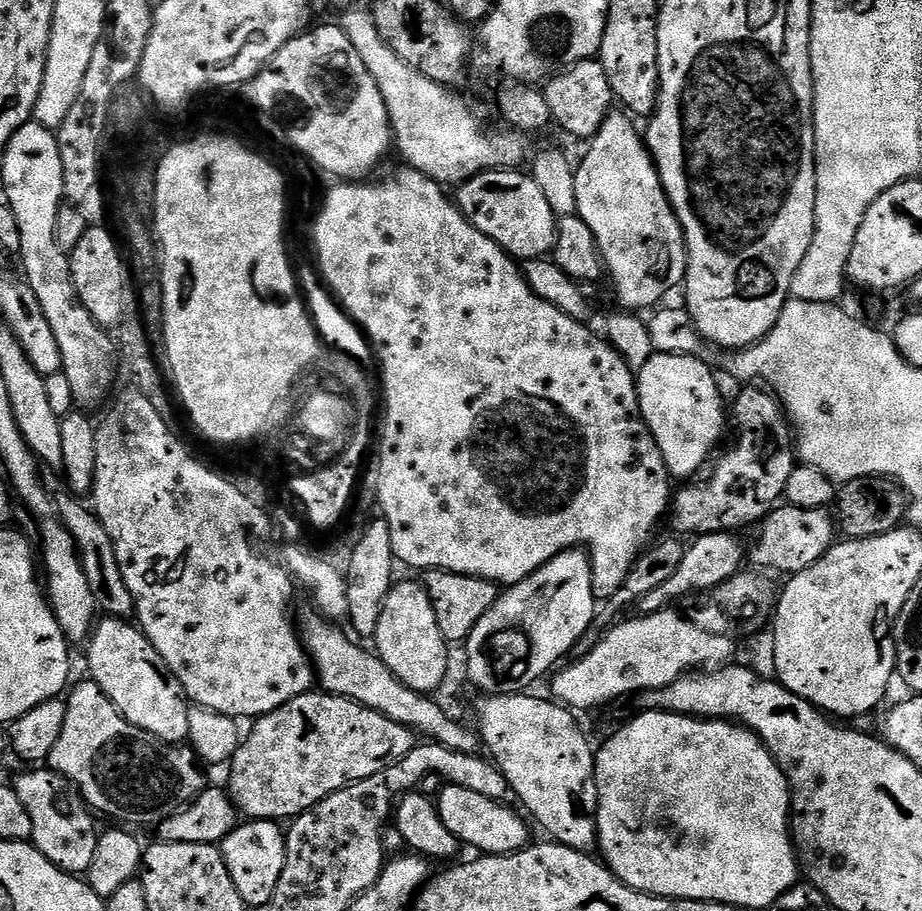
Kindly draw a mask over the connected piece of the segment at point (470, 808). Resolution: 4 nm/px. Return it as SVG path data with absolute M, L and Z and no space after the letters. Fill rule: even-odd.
M451 782L445 784L440 797L435 797L434 800L436 813L442 818L446 830L450 830L450 834L457 836L467 847L469 844L470 847L477 848L475 850L477 853L490 856L505 856L528 847L529 821L523 815L520 817L514 809L507 808L509 806L507 803L486 798L482 793L470 790L461 784Z

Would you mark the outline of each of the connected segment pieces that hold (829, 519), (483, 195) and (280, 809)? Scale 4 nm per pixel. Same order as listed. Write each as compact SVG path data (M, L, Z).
M787 502L773 508L764 517L758 531L760 533L752 544L752 550L750 546L751 567L756 570L767 570L772 574L785 572L785 577L788 578L814 566L814 562L821 560L838 540L838 525L828 508L802 510Z
M515 169L481 172L457 187L454 202L476 229L498 242L513 259L523 262L543 259L555 248L558 217L533 176L520 172Z
M313 690L286 702L278 710L259 717L252 733L240 741L227 765L226 791L248 820L288 822L313 808L322 798L342 790L347 784L370 778L398 762L418 743L417 733L386 718L378 710L362 706L345 696L329 696L323 690Z

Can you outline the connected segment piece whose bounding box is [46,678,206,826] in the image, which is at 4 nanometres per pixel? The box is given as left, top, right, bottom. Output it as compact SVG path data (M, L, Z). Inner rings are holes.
M84 678L81 684L75 684L71 685L66 696L66 722L62 722L62 734L59 735L54 750L50 750L46 764L52 771L66 777L75 785L89 808L97 813L105 812L106 815L113 816L116 819L113 821L124 826L156 826L169 816L168 799L171 796L176 800L184 800L180 802L188 802L204 791L206 781L200 773L202 764L191 747L169 746L162 743L157 736L151 736L149 732L135 728L120 715L116 707L108 701L103 690L90 678Z

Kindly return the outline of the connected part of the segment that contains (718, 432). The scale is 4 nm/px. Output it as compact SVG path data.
M656 352L635 373L640 419L644 420L652 431L664 464L668 468L669 477L673 481L691 481L697 475L695 472L704 463L707 465L713 453L721 447L720 439L724 436L724 428L726 432L726 400L724 404L723 398L720 397L720 388L716 385L716 376L704 363L705 361L699 356Z

